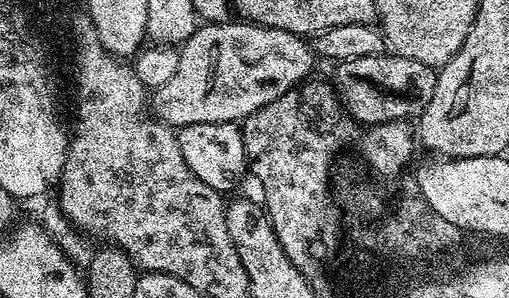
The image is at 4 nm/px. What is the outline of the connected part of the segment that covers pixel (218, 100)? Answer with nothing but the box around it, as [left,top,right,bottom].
[151,19,315,127]

